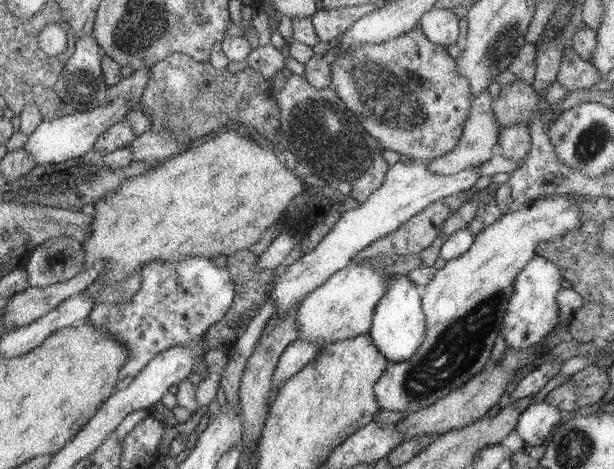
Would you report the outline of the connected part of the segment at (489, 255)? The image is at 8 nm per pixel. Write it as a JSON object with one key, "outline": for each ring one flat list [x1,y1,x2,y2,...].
{"outline":[[564,195,538,198,517,211,502,215,491,225,486,225,465,253,449,260,442,269,437,270,422,293,423,313,427,321,426,336,414,355,408,360,390,363,382,378,375,384,379,408,410,414,430,407,486,368,494,341,503,326,504,315,507,314,508,299,513,295,515,278,527,262,533,259,537,244,564,236,580,226,579,210,577,201]]}

